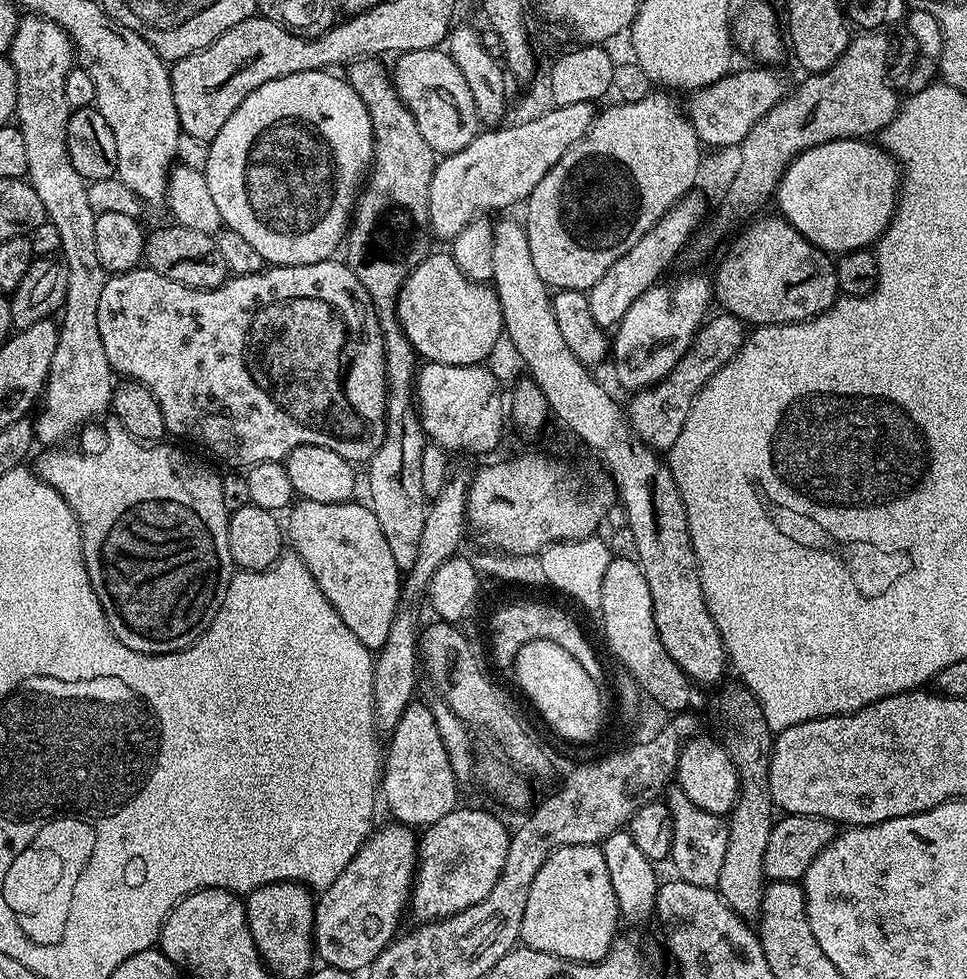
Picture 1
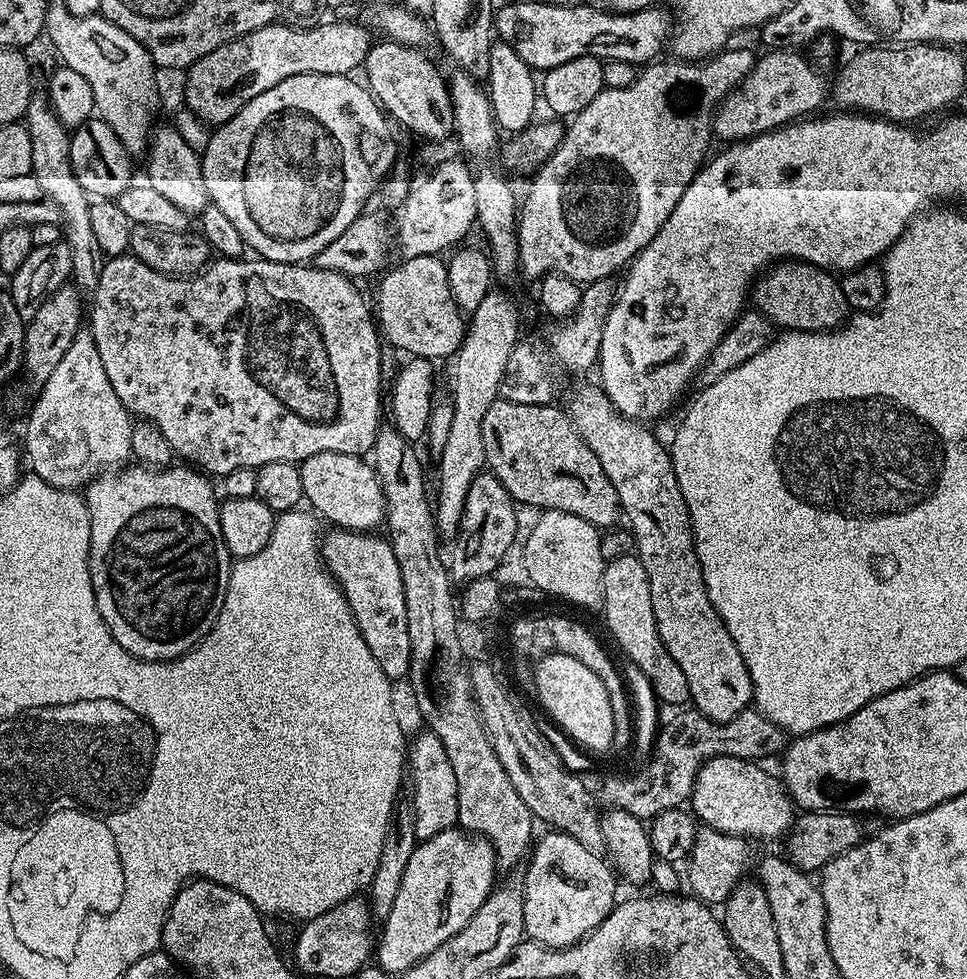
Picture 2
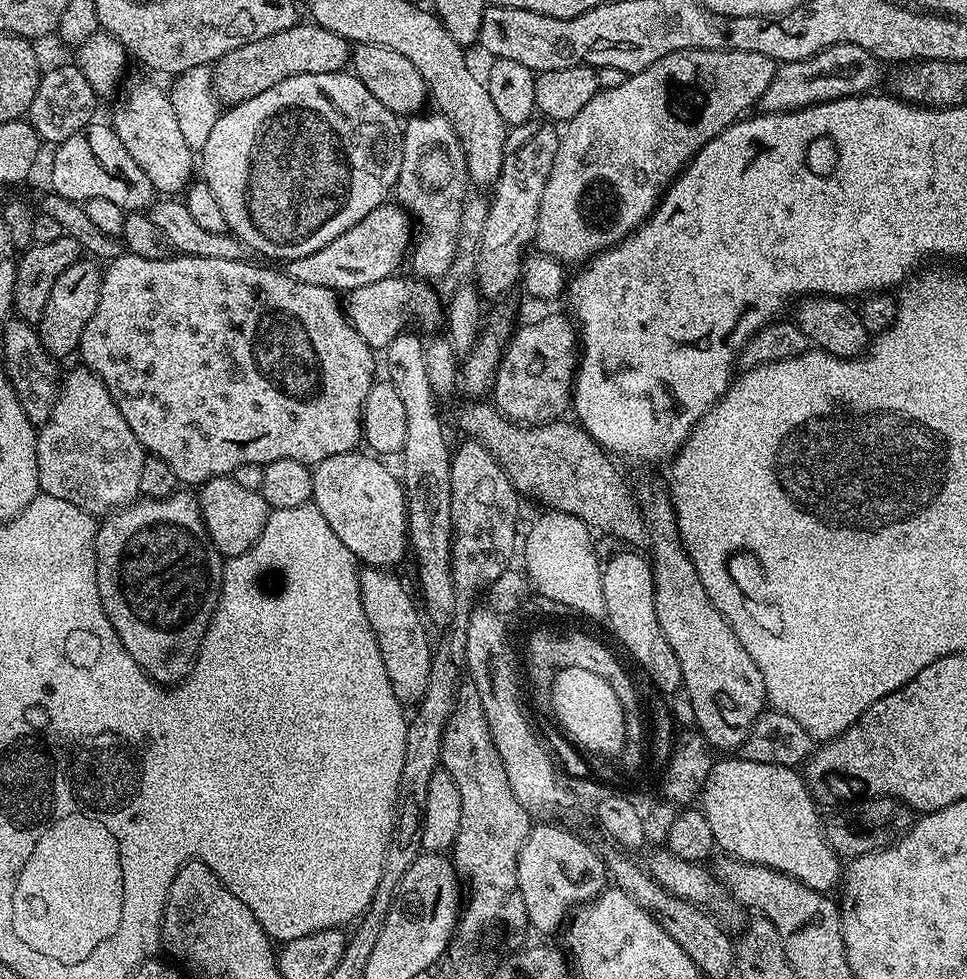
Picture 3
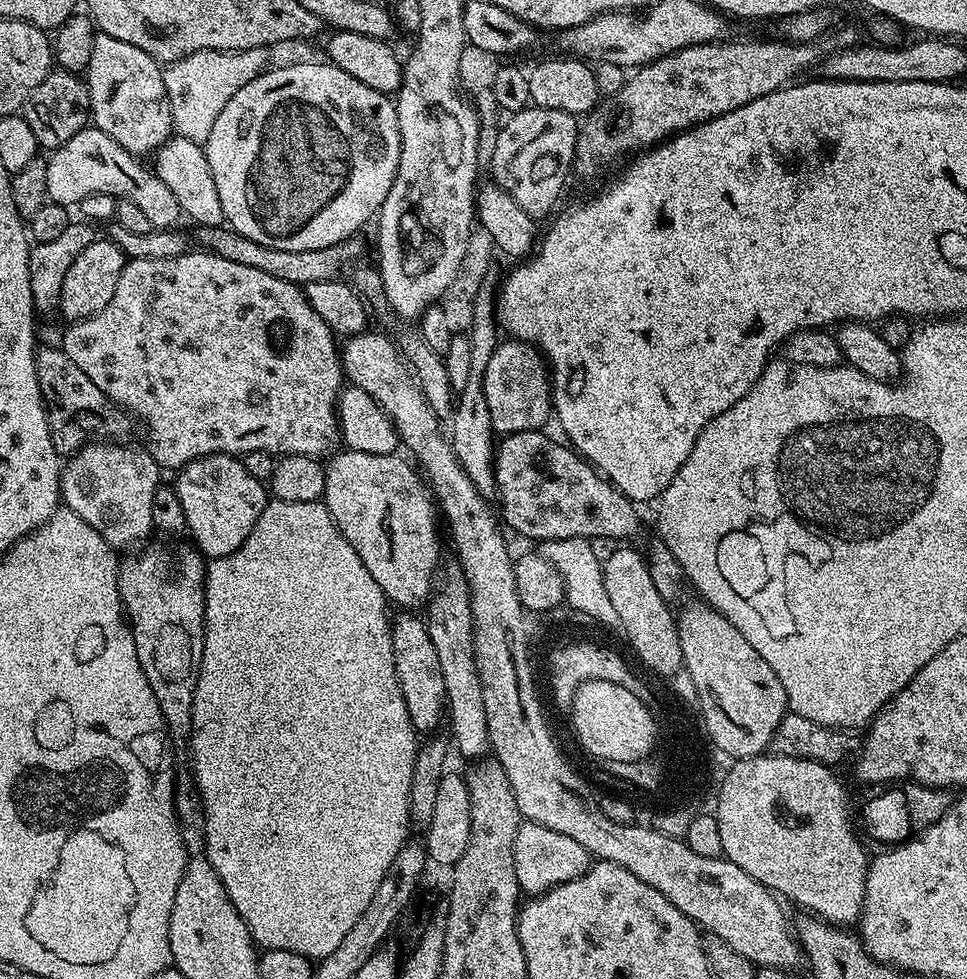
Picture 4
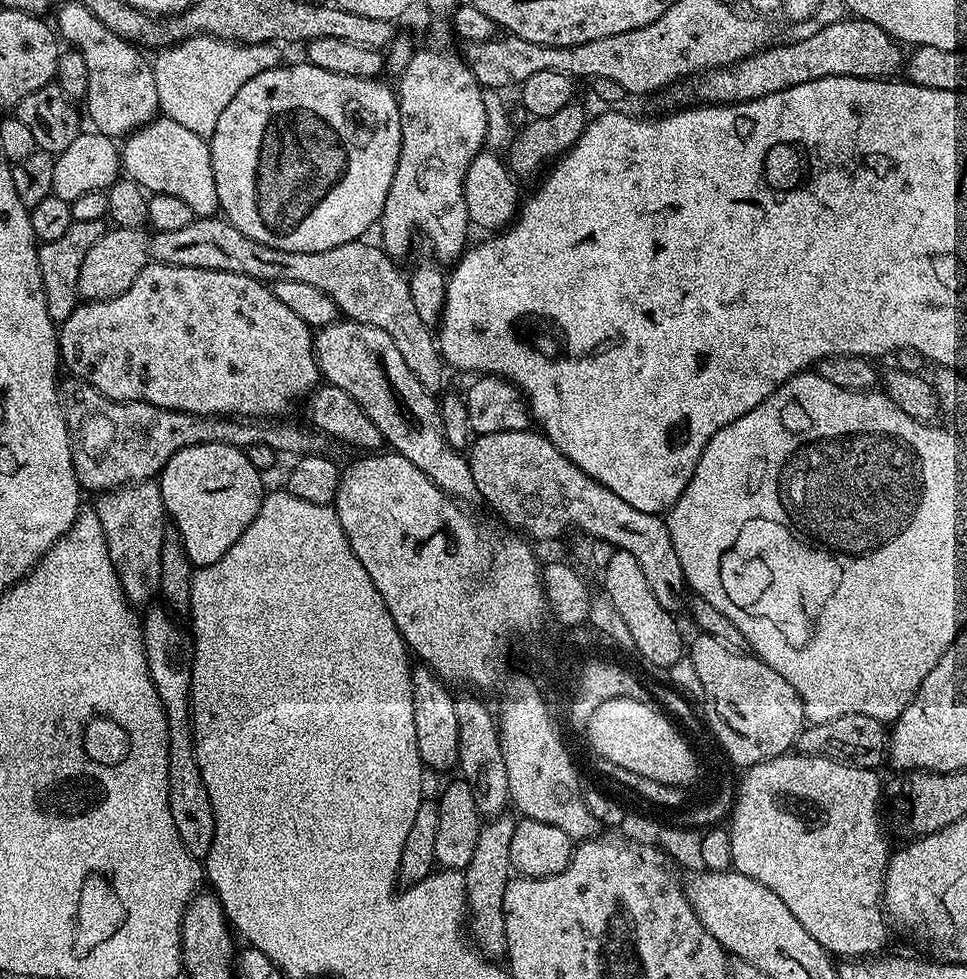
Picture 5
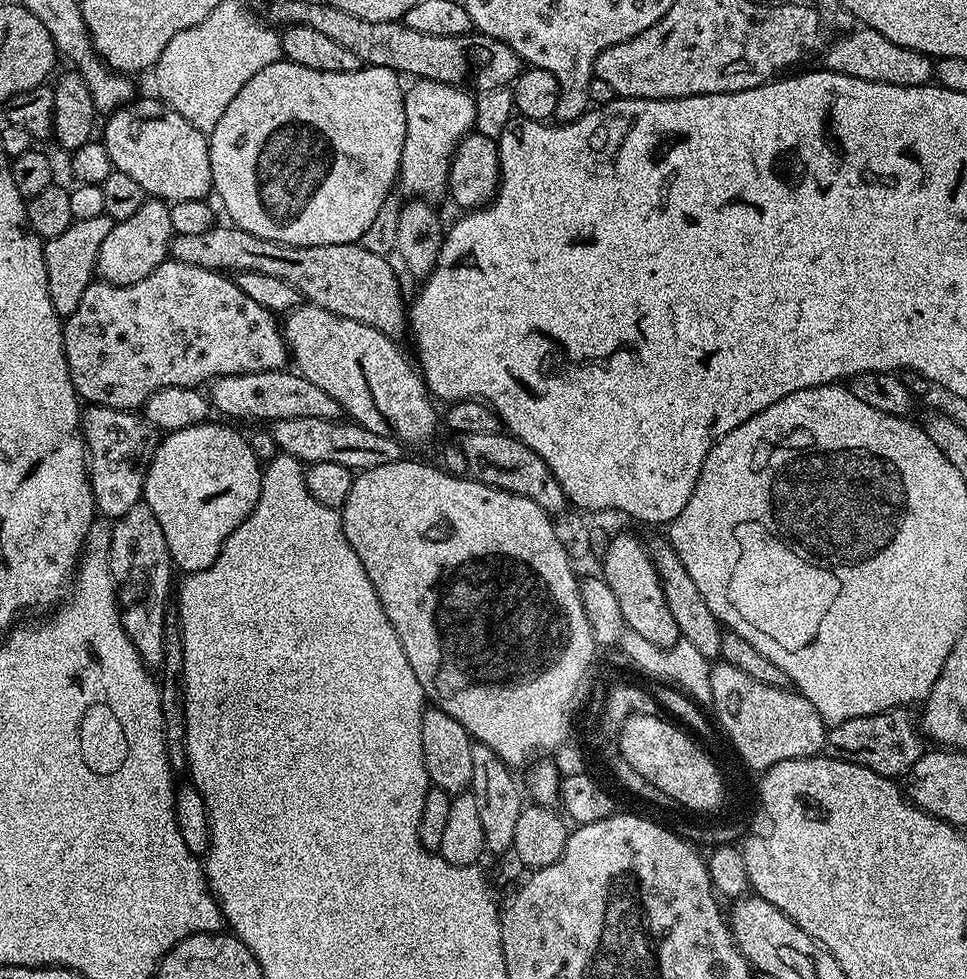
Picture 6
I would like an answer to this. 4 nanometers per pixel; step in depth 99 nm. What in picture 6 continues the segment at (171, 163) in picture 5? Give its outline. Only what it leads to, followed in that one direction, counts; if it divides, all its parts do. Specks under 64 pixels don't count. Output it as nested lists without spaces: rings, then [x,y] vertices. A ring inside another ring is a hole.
[[[152,98],[152,100],[133,99],[123,104],[103,121],[104,137],[102,143],[112,167],[122,174],[130,174],[138,186],[149,197],[165,202],[178,200],[203,200],[213,191],[212,171],[210,170],[210,154],[208,153],[208,138],[195,129],[181,114],[169,108],[163,100]]]

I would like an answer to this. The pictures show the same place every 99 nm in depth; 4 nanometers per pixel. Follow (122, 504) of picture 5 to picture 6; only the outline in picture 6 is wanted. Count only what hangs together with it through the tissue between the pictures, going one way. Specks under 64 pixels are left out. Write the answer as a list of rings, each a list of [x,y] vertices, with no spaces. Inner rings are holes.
[[[135,504],[130,511],[112,524],[112,541],[108,551],[112,577],[116,583],[116,598],[120,606],[120,621],[134,642],[134,650],[149,669],[156,670],[164,662],[166,614],[170,611],[168,595],[173,595],[172,572],[174,565],[166,546],[166,534],[158,526],[158,518],[148,505]]]

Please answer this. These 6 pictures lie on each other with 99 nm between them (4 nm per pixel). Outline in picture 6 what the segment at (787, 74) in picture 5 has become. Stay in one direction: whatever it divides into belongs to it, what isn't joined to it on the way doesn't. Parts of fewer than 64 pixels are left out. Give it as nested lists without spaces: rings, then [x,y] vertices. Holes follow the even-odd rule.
[[[856,26],[849,36],[840,36],[823,49],[823,67],[829,72],[846,74],[850,78],[862,78],[875,84],[890,86],[922,86],[929,83],[934,76],[934,60],[913,48],[898,46],[898,42],[890,42],[878,30]]]

